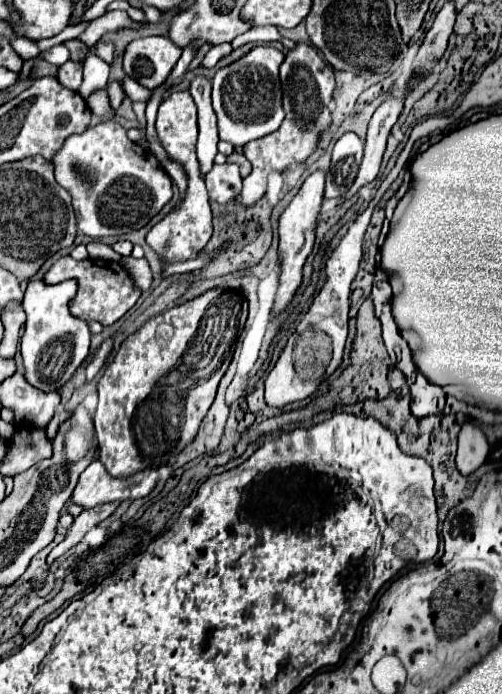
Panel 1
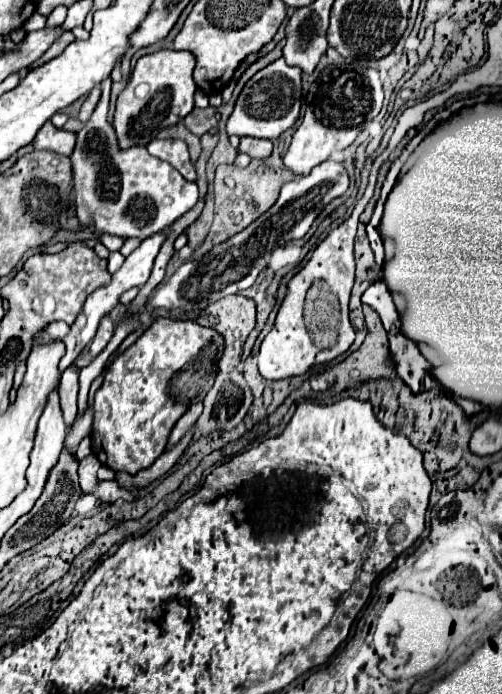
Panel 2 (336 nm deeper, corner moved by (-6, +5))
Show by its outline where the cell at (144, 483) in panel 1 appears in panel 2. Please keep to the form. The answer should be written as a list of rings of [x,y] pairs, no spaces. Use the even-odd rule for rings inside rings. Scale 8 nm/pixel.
[[[197,402],[197,404],[193,404],[181,418],[179,418],[179,422],[175,424],[175,428],[173,428],[173,432],[171,432],[171,440],[169,440],[169,446],[167,448],[173,448],[183,436],[185,436],[185,432],[197,422],[197,418],[201,416],[201,410],[203,410],[203,402]]]

